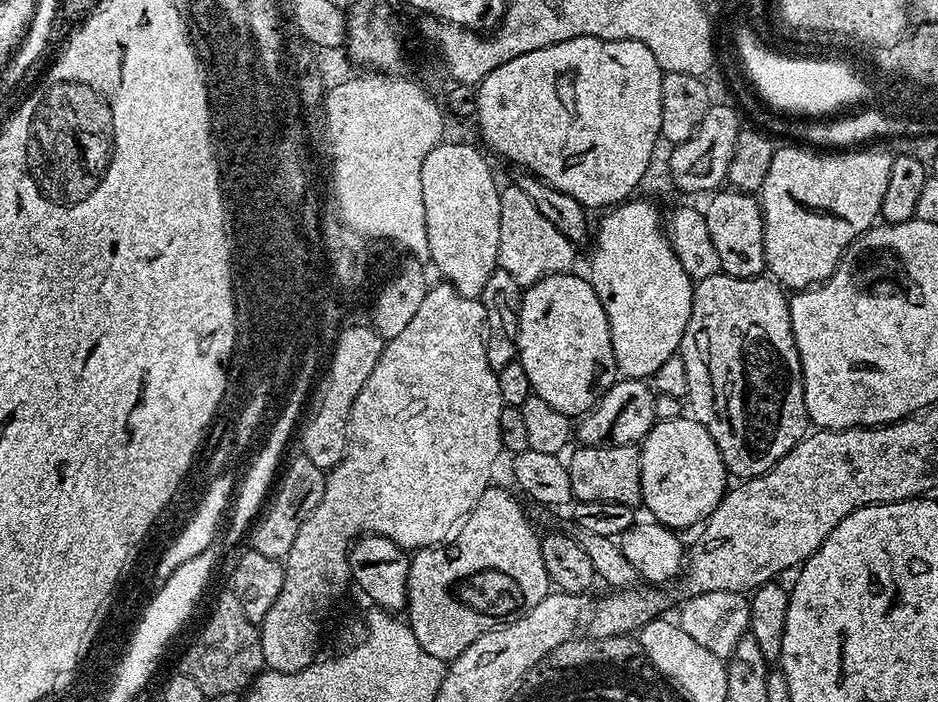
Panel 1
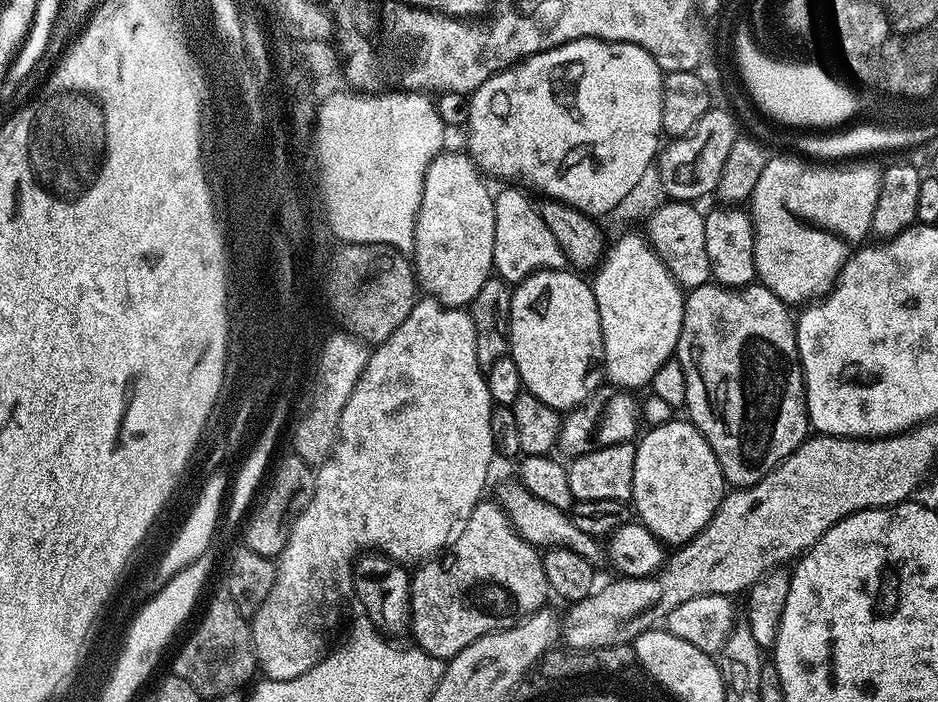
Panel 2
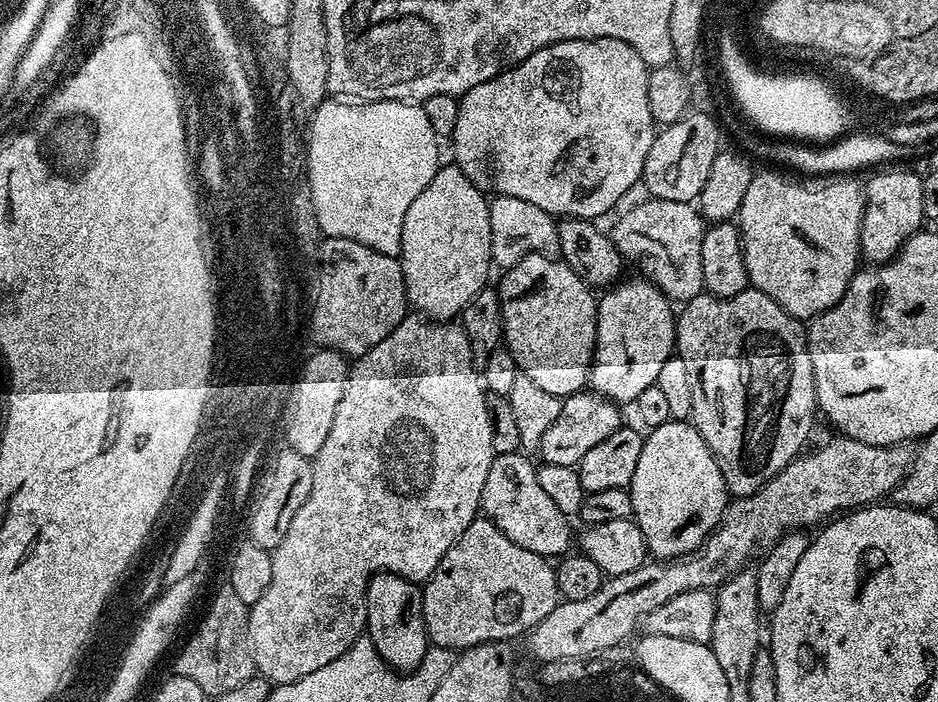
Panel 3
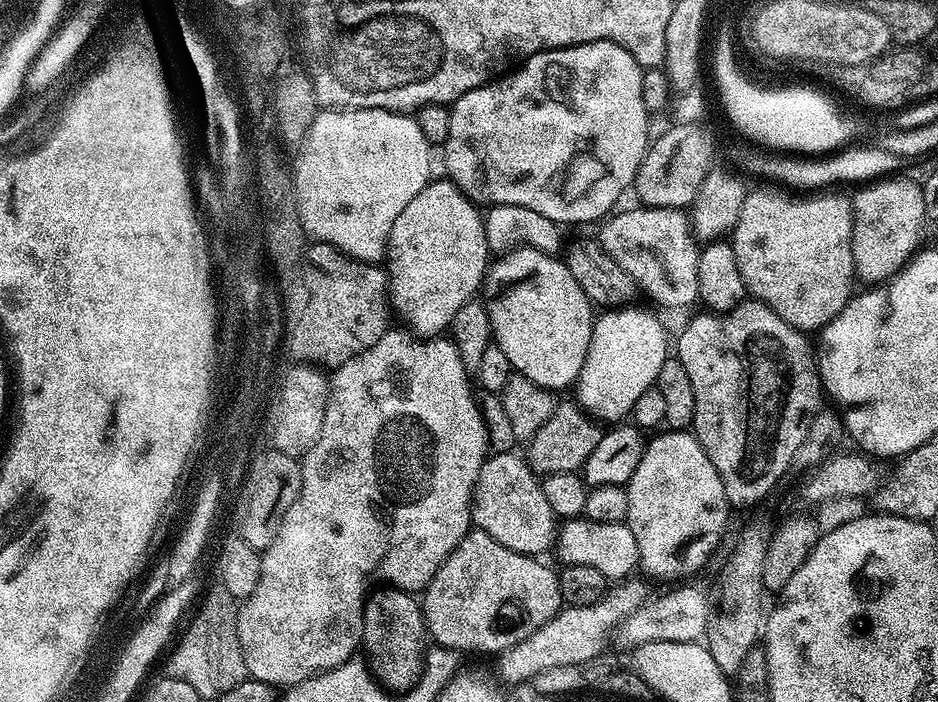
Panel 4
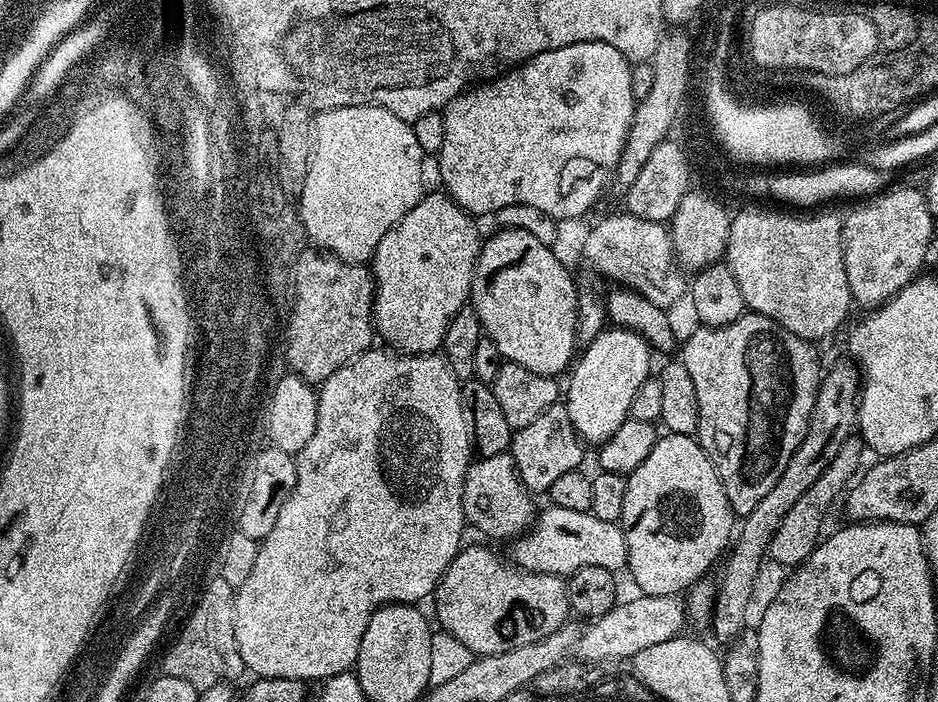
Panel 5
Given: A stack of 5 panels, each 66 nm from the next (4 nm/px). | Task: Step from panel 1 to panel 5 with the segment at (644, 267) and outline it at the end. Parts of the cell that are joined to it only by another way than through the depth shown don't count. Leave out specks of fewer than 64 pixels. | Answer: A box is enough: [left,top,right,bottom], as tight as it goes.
[566,327,653,446]

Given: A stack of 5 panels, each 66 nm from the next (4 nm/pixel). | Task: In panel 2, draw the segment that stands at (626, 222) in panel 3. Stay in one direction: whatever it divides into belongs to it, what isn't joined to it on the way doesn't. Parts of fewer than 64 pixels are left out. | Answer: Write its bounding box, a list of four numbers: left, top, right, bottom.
[646,200,712,290]

